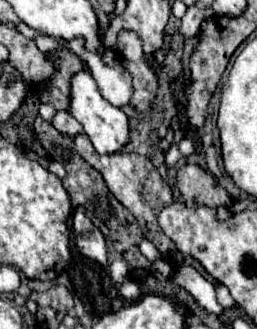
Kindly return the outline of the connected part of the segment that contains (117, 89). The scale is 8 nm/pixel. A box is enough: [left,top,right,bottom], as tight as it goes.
[67,38,133,108]

